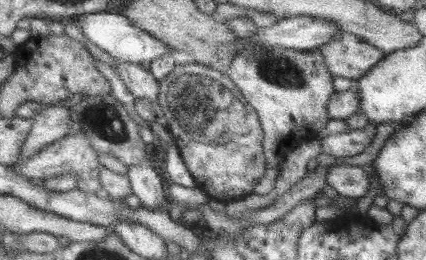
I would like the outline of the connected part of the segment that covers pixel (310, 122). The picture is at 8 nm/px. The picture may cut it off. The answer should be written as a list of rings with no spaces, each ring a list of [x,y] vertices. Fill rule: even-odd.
[[[247,45],[236,53],[227,75],[238,87],[249,106],[258,114],[264,138],[266,172],[254,187],[254,195],[265,195],[275,185],[279,166],[285,154],[294,146],[312,138],[330,120],[327,114],[329,97],[335,93],[332,76],[320,48],[294,50]]]

